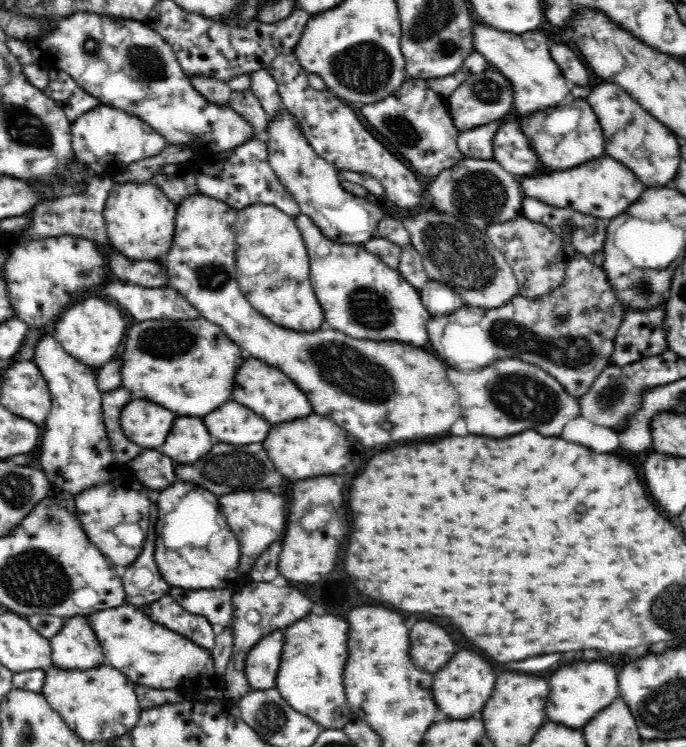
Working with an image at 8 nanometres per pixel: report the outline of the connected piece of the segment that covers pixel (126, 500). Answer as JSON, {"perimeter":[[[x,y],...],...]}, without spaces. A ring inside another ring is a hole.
{"perimeter":[[[105,482],[90,487],[88,490],[82,490],[81,493],[75,495],[76,516],[81,522],[86,536],[110,560],[110,563],[120,570],[130,567],[132,562],[140,556],[142,549],[122,546],[112,530],[120,522],[138,522],[144,530],[148,530],[148,526],[150,526],[150,506],[152,506],[152,501],[148,499],[143,484],[138,484],[134,488],[134,486],[120,486],[120,484],[114,484],[114,482]]]}

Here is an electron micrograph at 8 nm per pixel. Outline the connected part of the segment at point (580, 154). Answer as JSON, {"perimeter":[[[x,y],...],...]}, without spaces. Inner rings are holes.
{"perimeter":[[[576,100],[574,106],[578,106],[578,108],[572,108],[572,106],[543,108],[541,111],[526,113],[518,118],[522,132],[532,140],[530,142],[532,148],[534,148],[542,162],[542,167],[547,172],[558,171],[558,168],[568,170],[568,168],[580,166],[588,160],[600,158],[604,154],[604,138],[602,138],[602,128],[598,124],[596,114],[592,112],[592,108],[584,100]],[[578,116],[580,116],[580,122],[578,122]],[[576,124],[578,124],[578,128],[574,132],[570,132]],[[562,134],[566,134],[566,136],[562,136]]]}

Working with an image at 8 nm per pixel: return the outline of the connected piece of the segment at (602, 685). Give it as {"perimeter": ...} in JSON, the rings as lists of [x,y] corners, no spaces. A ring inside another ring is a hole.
{"perimeter":[[[576,662],[572,666],[564,666],[550,676],[550,692],[546,702],[546,714],[552,722],[580,728],[594,714],[604,710],[614,698],[618,698],[618,682],[616,670],[604,662]]]}

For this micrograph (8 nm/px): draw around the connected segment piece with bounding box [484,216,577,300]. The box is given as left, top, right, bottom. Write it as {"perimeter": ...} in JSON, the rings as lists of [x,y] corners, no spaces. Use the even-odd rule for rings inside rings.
{"perimeter":[[[524,216],[502,224],[486,226],[484,233],[510,263],[517,280],[518,293],[530,300],[551,294],[560,286],[565,277],[567,264],[577,253],[570,243],[556,236],[546,225],[532,222]]]}

